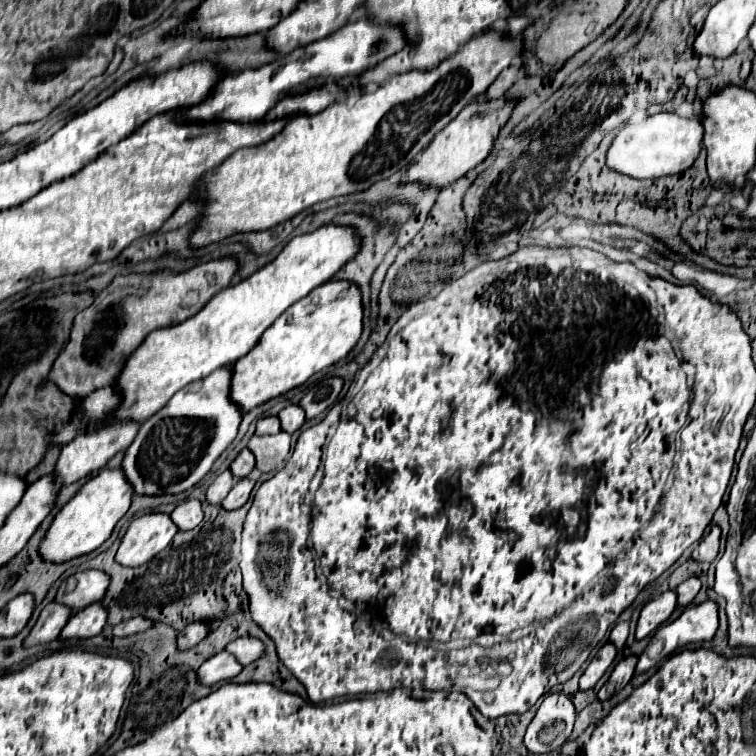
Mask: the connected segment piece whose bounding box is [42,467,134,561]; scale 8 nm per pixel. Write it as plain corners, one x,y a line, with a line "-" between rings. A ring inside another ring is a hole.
120,467
102,469
96,477
88,479
82,489
58,511
42,541
42,557
46,555
48,561
68,561
72,557
86,555
98,549
112,535
116,523
130,509
132,497
134,487
130,485

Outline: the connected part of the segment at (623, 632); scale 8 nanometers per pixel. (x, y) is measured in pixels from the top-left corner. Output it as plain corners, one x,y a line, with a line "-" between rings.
628,621
616,623
616,627
614,627
614,629
612,629
612,633
610,633
610,641
612,641
618,649
622,649
622,647
624,647
624,643
626,643
628,631
630,631
630,623
628,623

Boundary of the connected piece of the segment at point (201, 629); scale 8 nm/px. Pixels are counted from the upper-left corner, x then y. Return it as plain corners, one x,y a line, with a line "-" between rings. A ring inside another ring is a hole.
190,623
184,631
178,633
176,637
176,647
178,651
186,651
186,649
192,649
194,645
198,645
208,633
208,627
206,623

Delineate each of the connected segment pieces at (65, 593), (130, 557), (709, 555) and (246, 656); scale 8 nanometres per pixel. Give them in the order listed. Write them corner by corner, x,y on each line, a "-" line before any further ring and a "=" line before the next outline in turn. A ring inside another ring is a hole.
78,571
64,579
56,591
54,601
66,605
72,611
80,611
102,599
106,591
106,575
98,571
-
72,579
72,583
70,583
=
144,513
136,517
122,537
116,561
126,567
140,567
156,557
178,533
168,513
=
712,525
710,533
694,549
692,557
696,561
714,561
716,555
718,555
718,547
720,547
720,527
718,525
=
246,637
246,639
236,639
236,641
228,643
226,645
226,651
230,651
240,665
248,665
248,663
256,661
262,655
264,645
262,645
260,639

